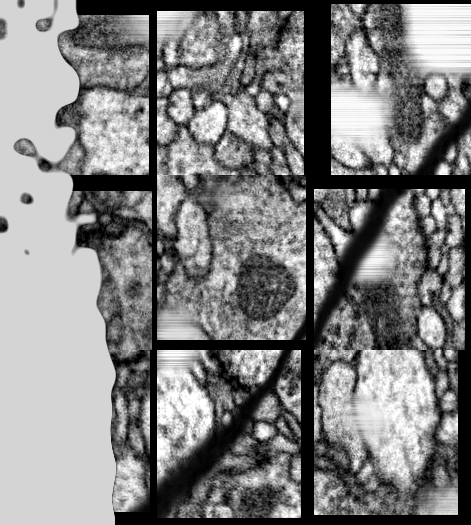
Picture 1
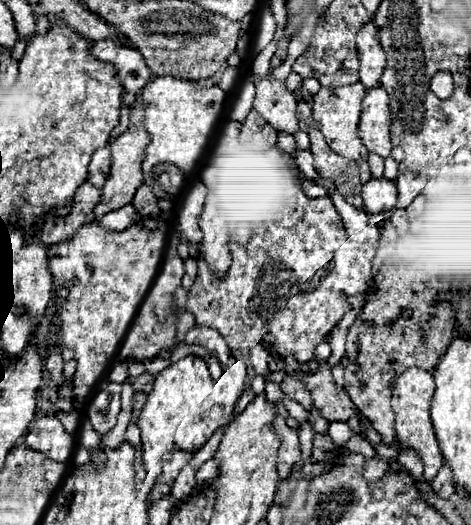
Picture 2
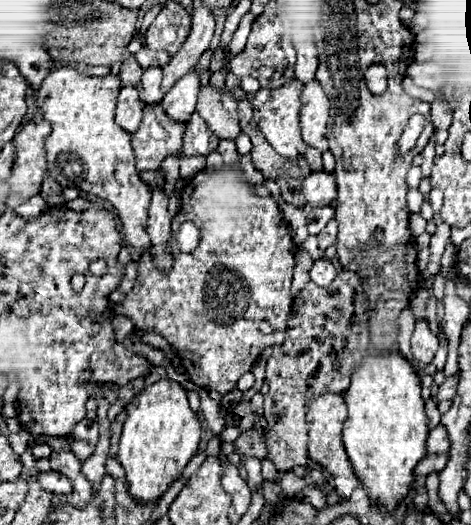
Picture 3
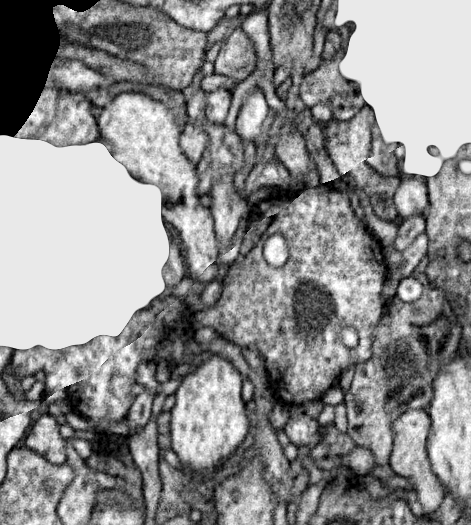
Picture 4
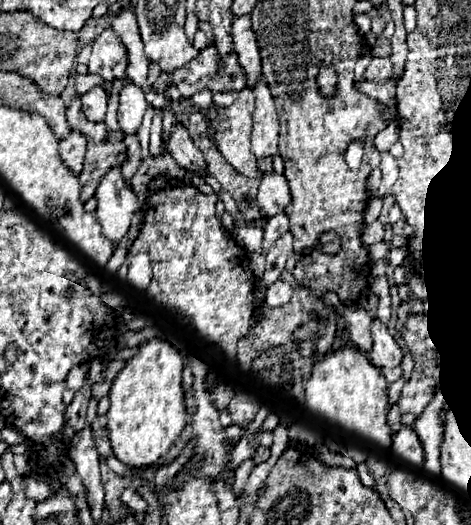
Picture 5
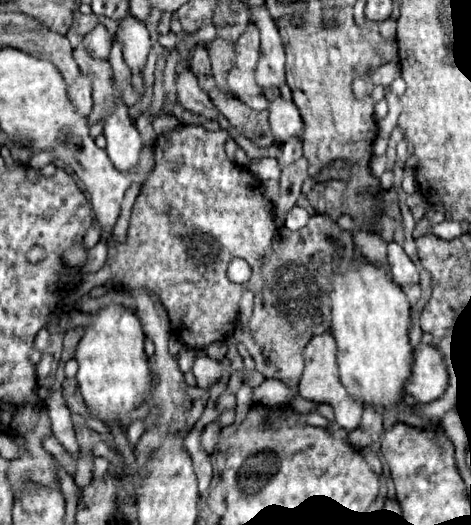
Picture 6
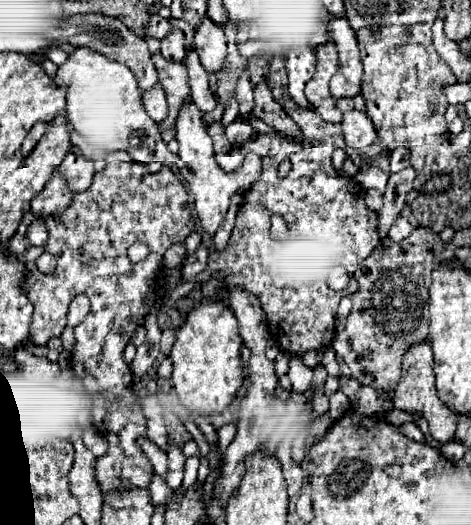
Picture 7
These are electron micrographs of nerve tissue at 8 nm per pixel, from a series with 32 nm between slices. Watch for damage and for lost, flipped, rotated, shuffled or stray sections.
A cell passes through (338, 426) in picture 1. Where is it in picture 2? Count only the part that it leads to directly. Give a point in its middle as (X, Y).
(415, 428)

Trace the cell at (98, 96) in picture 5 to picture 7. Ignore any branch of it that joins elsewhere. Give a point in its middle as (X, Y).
(173, 48)

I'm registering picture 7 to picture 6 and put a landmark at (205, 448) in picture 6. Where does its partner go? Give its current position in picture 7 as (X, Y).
(297, 454)

